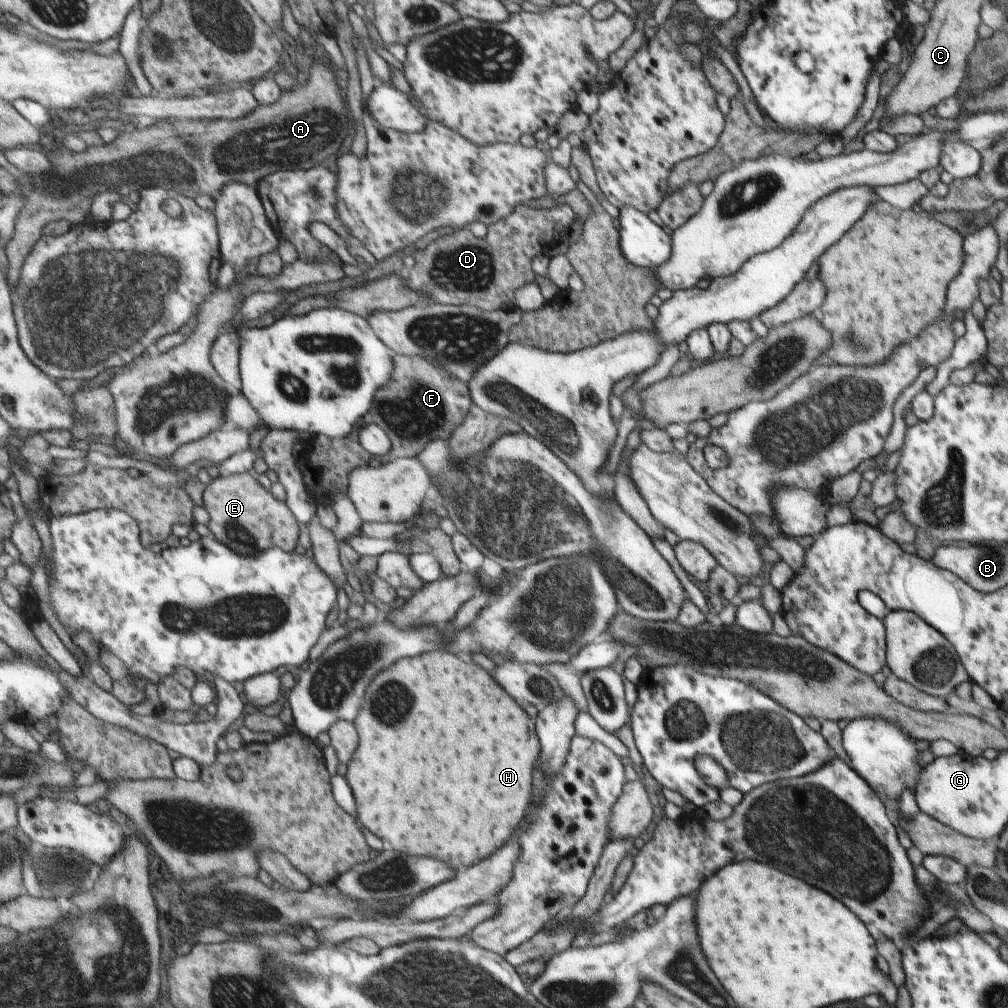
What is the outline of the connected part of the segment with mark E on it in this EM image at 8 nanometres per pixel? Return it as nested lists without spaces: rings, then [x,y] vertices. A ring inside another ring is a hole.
[[[231,469],[224,476],[212,480],[205,494],[205,508],[211,516],[209,525],[214,536],[220,542],[227,541],[238,554],[259,555],[274,547],[294,553],[300,544],[303,527],[291,505],[278,500],[246,469]]]

